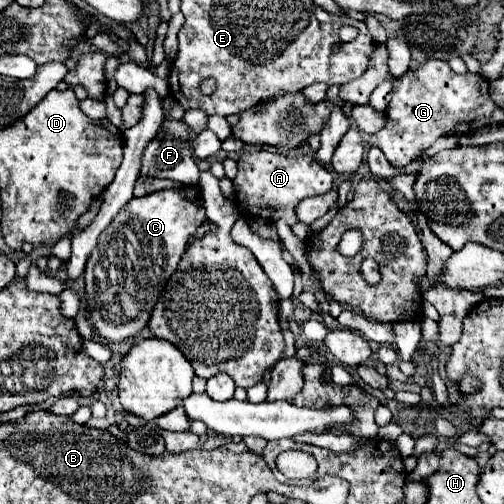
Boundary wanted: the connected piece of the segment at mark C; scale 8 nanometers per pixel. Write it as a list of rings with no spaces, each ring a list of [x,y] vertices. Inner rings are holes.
[[[196,185],[134,197],[120,209],[102,231],[84,271],[88,319],[100,341],[120,343],[148,325],[156,299],[186,251],[188,237],[196,233],[204,219],[202,195]]]

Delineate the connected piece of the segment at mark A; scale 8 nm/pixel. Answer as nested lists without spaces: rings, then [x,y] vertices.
[[[336,105],[330,119],[326,121],[326,125],[322,129],[322,145],[316,153],[300,155],[300,157],[274,153],[268,149],[242,153],[242,157],[238,159],[238,175],[234,179],[236,199],[240,199],[240,203],[248,205],[250,215],[256,215],[260,219],[270,219],[270,221],[282,219],[288,225],[296,225],[298,223],[296,207],[300,205],[300,201],[306,197],[324,195],[332,189],[332,183],[334,183],[334,175],[330,169],[332,155],[334,155],[334,149],[338,147],[340,139],[348,131],[348,127],[350,127],[348,119],[344,117],[342,109]]]

